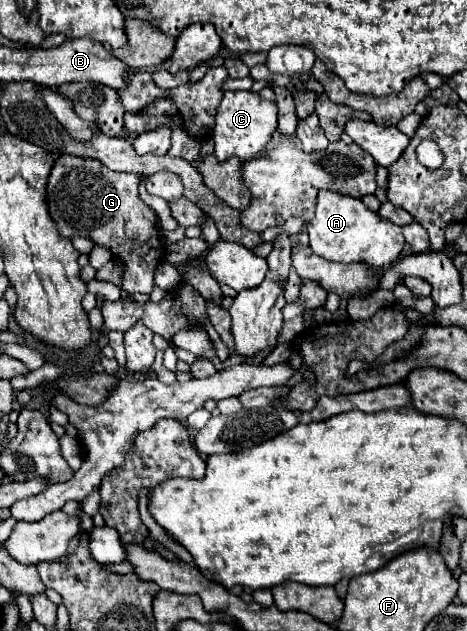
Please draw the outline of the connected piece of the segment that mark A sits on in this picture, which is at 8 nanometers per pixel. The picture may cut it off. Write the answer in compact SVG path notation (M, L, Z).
M330 190L318 192L316 214L306 224L306 228L310 234L310 250L324 260L340 264L364 262L368 268L390 268L392 262L398 262L400 252L406 244L400 226L380 218L360 198Z

